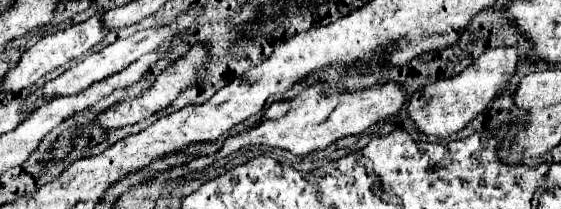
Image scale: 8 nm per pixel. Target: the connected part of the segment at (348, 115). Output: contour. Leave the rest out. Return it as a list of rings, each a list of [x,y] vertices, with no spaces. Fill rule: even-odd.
[[[396,82],[388,84],[376,84],[368,90],[360,92],[344,92],[344,94],[332,94],[324,96],[324,86],[314,84],[306,88],[298,98],[288,102],[274,102],[258,122],[258,126],[248,128],[248,122],[242,122],[240,126],[232,128],[228,134],[220,156],[228,156],[248,144],[266,144],[266,146],[278,146],[284,150],[290,150],[296,156],[308,156],[316,150],[324,150],[338,138],[356,136],[370,128],[372,124],[396,114],[404,104],[404,90]]]

